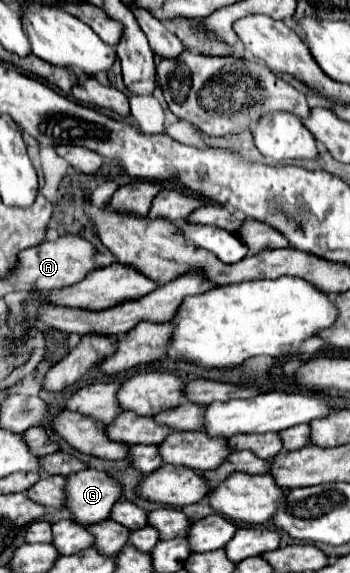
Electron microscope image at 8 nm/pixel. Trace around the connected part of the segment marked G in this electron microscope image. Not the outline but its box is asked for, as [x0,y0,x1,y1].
[67,469,123,525]

